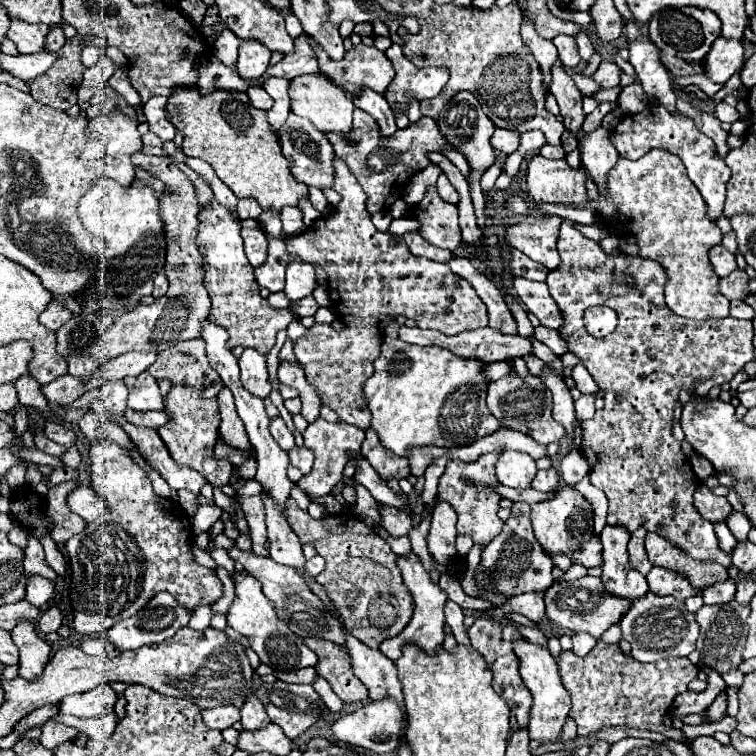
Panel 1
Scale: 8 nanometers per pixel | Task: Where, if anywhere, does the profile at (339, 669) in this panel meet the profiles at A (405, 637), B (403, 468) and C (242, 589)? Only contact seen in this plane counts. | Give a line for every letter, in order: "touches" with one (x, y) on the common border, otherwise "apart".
A: apart
B: apart
C: touches (310, 649)

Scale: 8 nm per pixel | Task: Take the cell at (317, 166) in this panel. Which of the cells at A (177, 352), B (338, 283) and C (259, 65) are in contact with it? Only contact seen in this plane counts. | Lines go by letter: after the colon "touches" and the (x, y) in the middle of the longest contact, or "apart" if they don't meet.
A: apart
B: touches (335, 171)
C: apart

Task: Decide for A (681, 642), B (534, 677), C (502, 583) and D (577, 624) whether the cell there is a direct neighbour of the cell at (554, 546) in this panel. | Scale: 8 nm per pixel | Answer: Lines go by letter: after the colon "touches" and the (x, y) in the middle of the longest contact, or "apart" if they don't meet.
A: apart
B: apart
C: touches (534, 534)
D: apart

